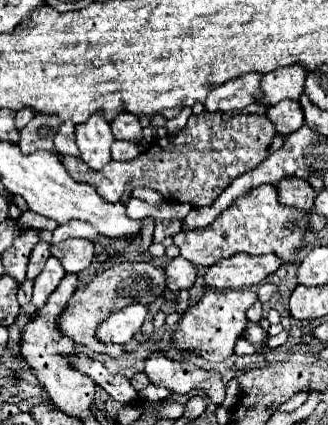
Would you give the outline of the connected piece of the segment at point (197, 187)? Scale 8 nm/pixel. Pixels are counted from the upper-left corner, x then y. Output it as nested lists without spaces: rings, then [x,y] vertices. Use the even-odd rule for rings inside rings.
[[[203,112],[199,116],[191,116],[181,134],[167,136],[167,146],[151,146],[133,162],[111,160],[103,170],[95,172],[89,170],[81,158],[63,154],[57,156],[77,182],[93,184],[107,202],[121,202],[127,186],[129,190],[135,186],[149,186],[157,190],[167,202],[211,206],[237,176],[257,168],[269,156],[269,146],[275,134],[275,126],[261,114],[241,114],[225,122],[221,114]]]

